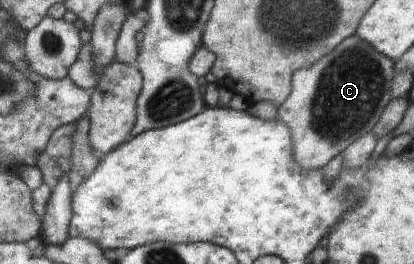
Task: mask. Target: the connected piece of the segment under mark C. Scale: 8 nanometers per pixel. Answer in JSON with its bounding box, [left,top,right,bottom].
[276,34,395,169]

